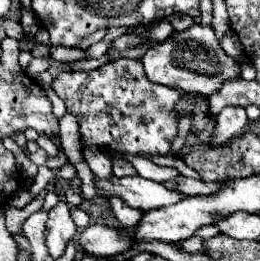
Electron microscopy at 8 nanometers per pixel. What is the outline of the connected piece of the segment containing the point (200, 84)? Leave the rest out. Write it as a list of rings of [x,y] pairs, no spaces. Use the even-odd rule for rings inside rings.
[[[194,24],[182,32],[176,32],[168,40],[152,46],[142,56],[142,64],[144,64],[146,76],[150,82],[164,84],[164,86],[176,86],[182,92],[204,94],[204,96],[214,94],[214,90],[218,90],[222,82],[240,78],[240,70],[242,70],[240,62],[224,54],[212,26],[202,26],[202,24]]]

